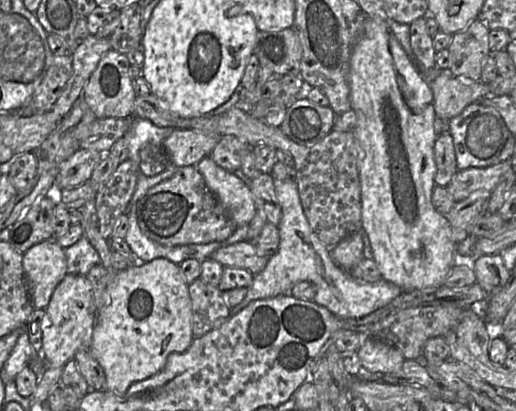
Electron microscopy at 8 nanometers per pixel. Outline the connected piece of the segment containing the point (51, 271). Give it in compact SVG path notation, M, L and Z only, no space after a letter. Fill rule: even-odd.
M53 238L44 240L23 253L22 264L32 305L45 309L56 286L67 274L64 249Z

